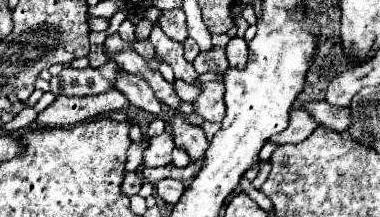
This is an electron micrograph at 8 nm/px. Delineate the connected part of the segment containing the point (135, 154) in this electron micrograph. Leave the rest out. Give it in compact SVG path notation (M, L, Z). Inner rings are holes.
M145 141L141 143L141 145L135 145L133 143L133 147L127 151L127 163L125 163L125 173L131 173L131 171L135 171L139 165L141 165L141 151L145 149Z

